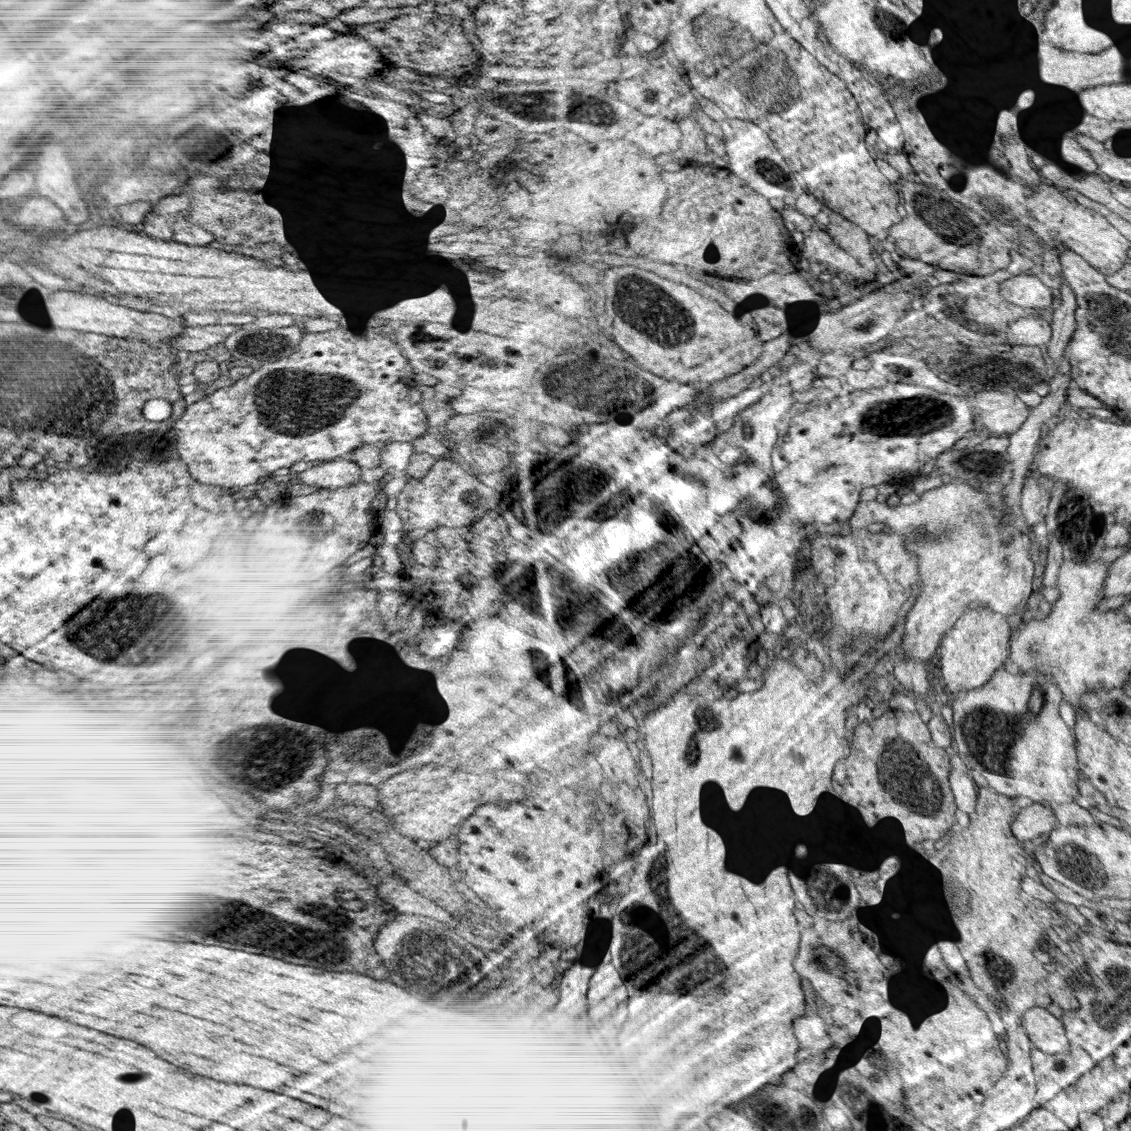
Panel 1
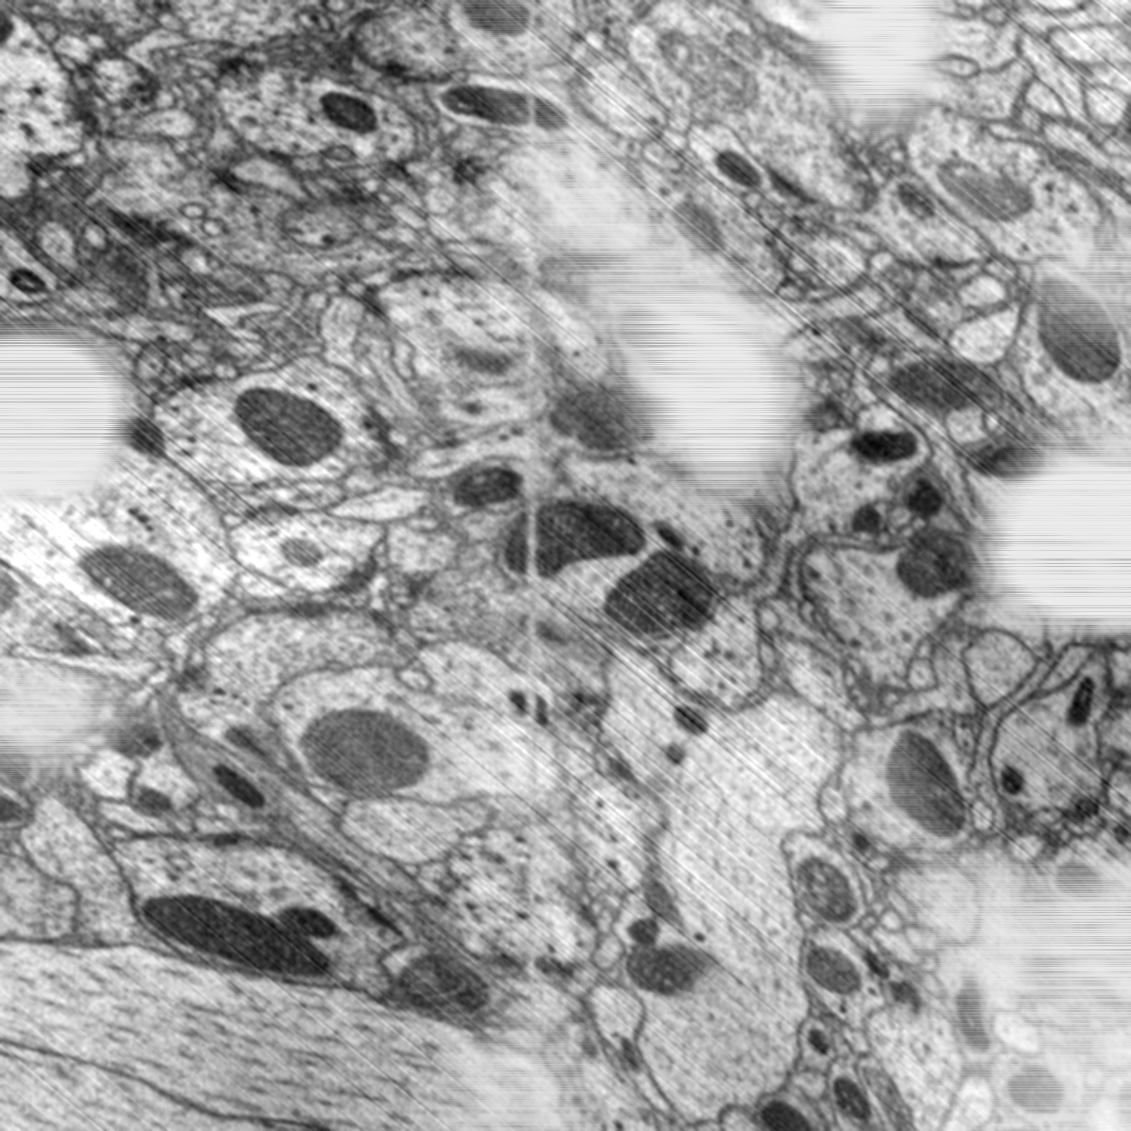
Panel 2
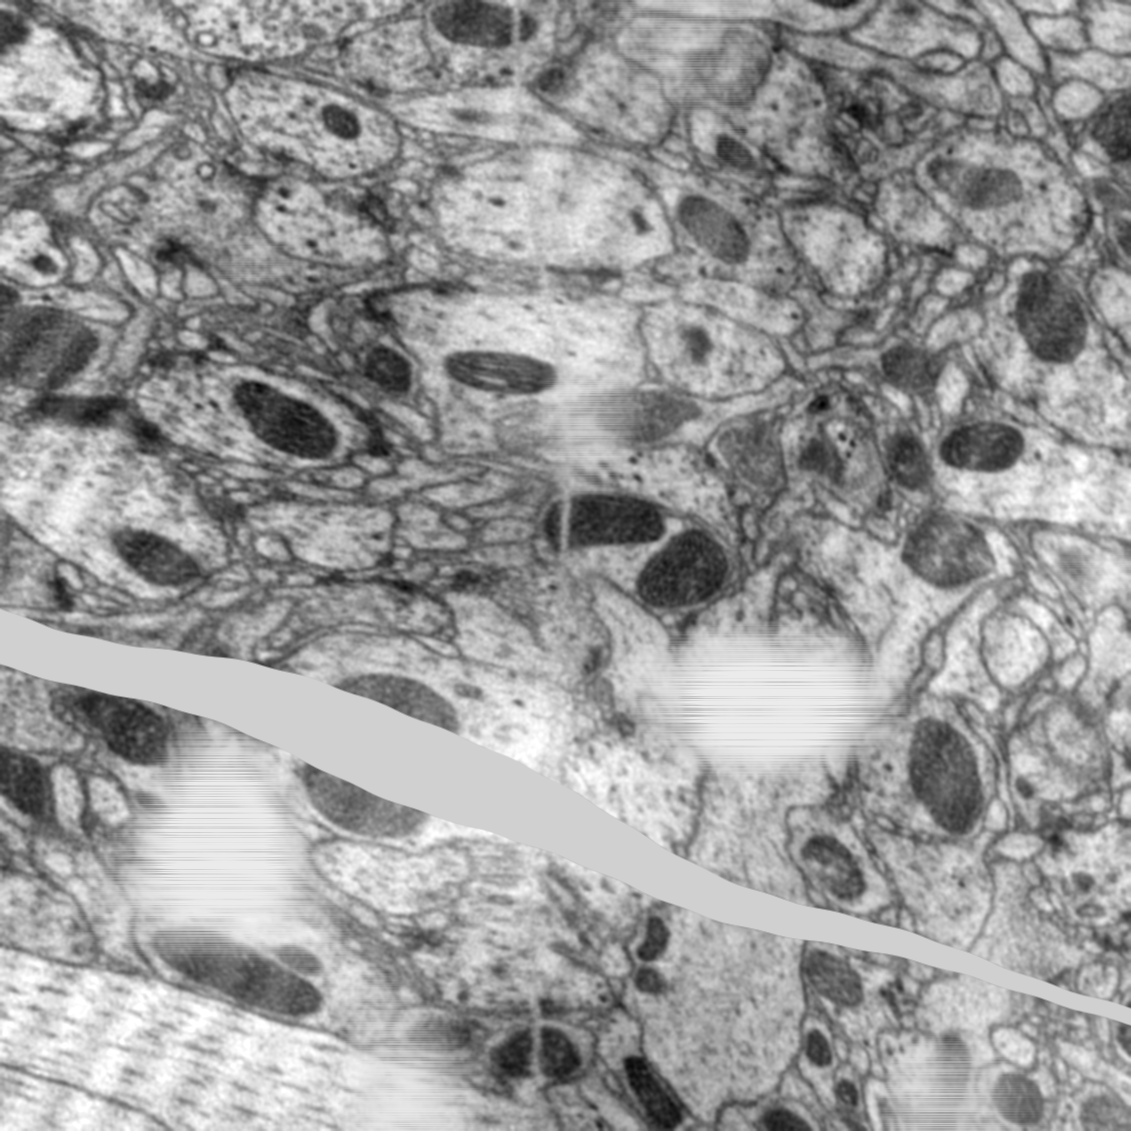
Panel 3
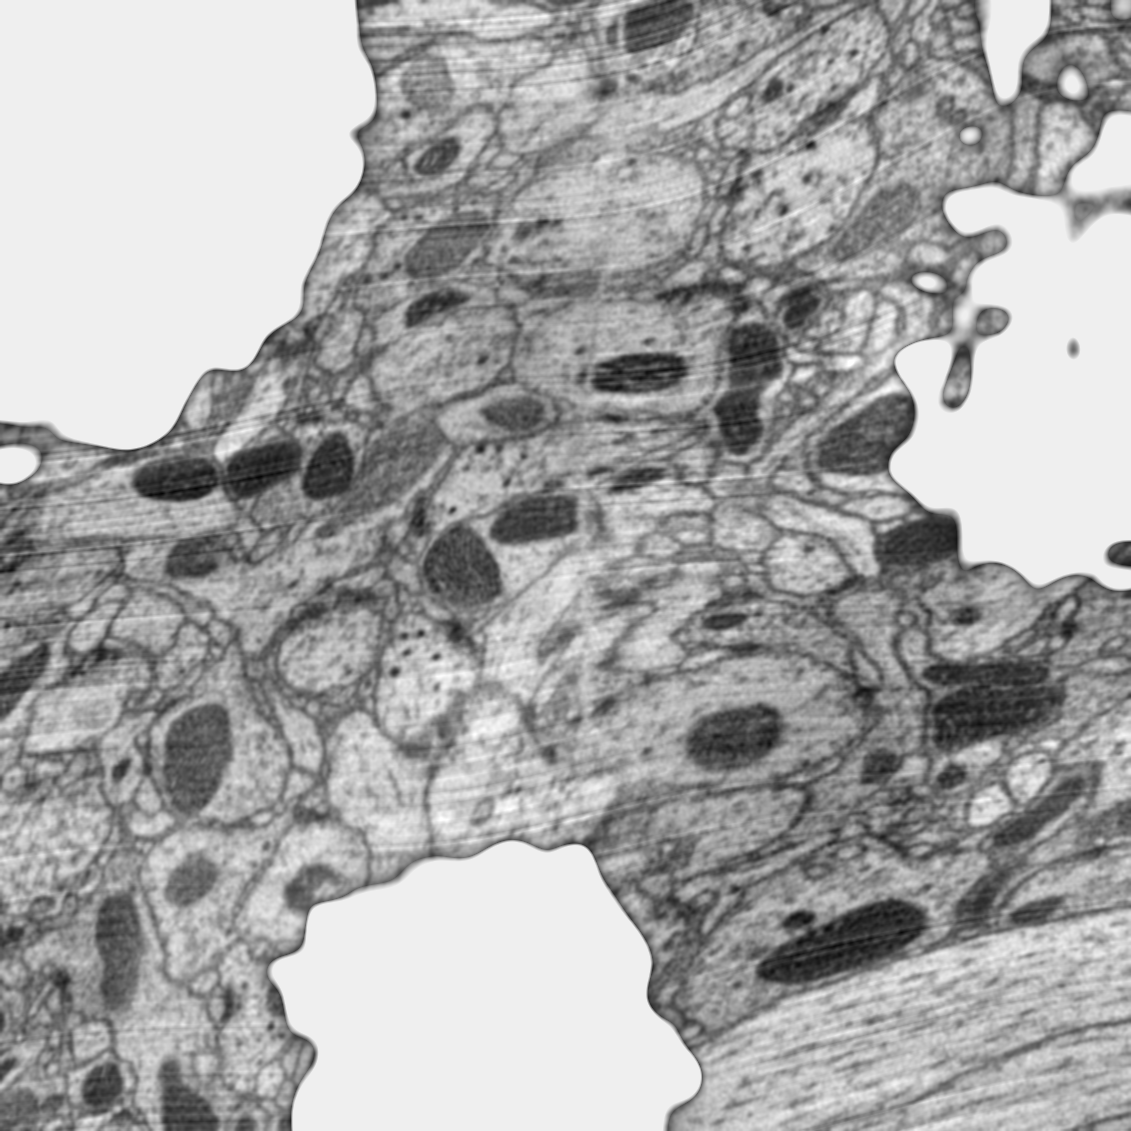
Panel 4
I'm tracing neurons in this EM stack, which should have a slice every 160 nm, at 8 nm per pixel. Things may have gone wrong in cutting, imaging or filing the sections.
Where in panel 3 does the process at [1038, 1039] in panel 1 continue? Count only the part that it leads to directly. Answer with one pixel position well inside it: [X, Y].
[1013, 1045]

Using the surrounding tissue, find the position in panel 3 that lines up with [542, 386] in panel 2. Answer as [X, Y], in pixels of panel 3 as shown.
[574, 392]

